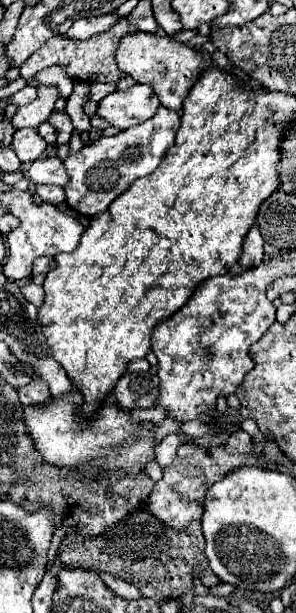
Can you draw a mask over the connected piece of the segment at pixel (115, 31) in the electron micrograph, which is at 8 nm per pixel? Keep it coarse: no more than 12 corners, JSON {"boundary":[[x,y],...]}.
{"boundary":[[122,18],[88,40],[50,38],[20,66],[30,80],[62,66],[74,82],[116,84]]}

